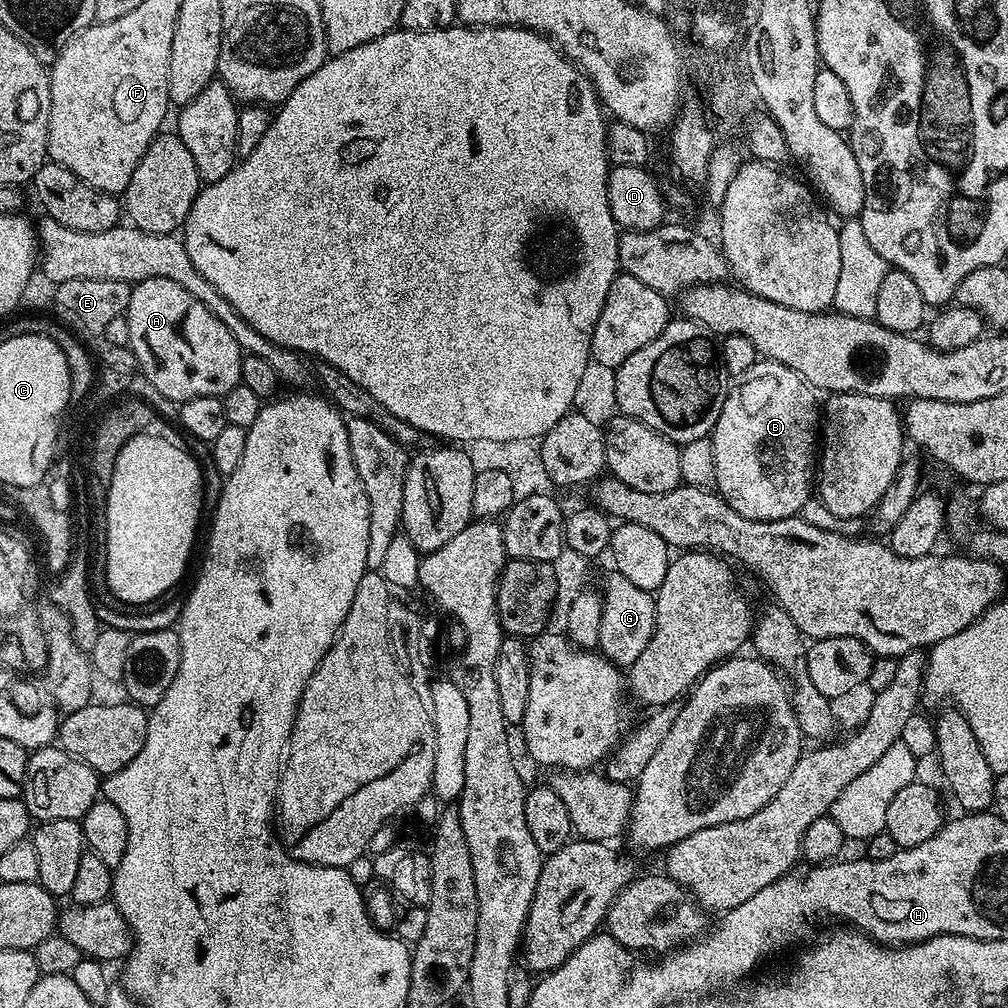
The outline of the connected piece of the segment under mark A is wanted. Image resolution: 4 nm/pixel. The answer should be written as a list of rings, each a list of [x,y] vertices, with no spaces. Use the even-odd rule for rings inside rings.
[[[150,278],[140,284],[132,285],[130,302],[127,310],[128,325],[130,326],[130,342],[128,347],[136,355],[139,371],[144,371],[146,379],[152,383],[152,388],[160,396],[168,400],[183,402],[199,396],[223,397],[233,386],[241,383],[240,362],[242,353],[238,342],[222,326],[222,322],[194,294],[182,290],[178,282],[170,282],[170,278]]]

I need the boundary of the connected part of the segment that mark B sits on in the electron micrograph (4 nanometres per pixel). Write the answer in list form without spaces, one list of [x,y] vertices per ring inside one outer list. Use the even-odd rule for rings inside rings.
[[[763,358],[757,359],[754,366],[750,366],[750,370],[746,370],[744,375],[739,377],[740,384],[729,391],[728,397],[724,399],[724,405],[719,412],[718,422],[715,424],[712,435],[712,449],[715,458],[715,487],[718,495],[727,502],[738,514],[742,514],[742,518],[750,518],[751,520],[781,520],[782,518],[790,518],[791,516],[799,516],[803,510],[803,506],[814,492],[814,469],[818,464],[818,400],[816,404],[817,393],[812,385],[805,382],[797,372],[790,370],[790,366],[782,366],[773,360]]]

